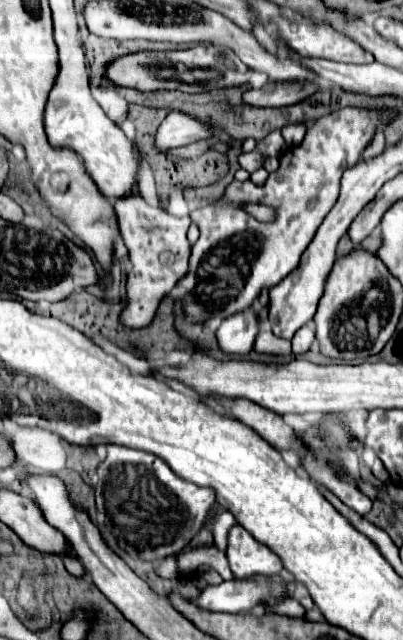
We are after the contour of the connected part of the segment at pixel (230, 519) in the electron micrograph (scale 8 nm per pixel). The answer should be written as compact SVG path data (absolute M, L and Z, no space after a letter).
M226 509L218 511L216 517L214 517L212 521L208 521L208 529L212 531L214 543L216 543L216 547L218 547L220 551L226 551L226 535L228 535L228 531L230 531L230 527L232 527L234 523L236 523L234 515L232 515L230 511L226 511Z

